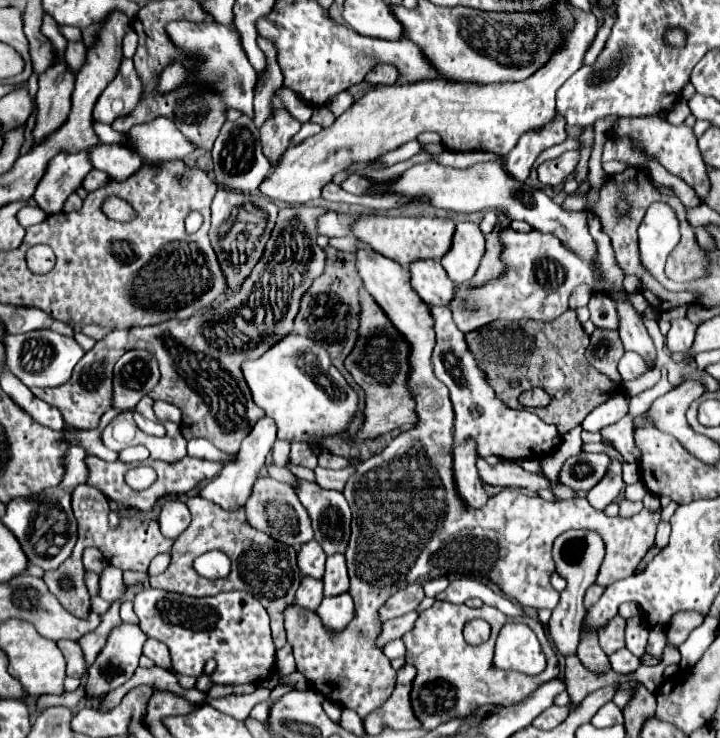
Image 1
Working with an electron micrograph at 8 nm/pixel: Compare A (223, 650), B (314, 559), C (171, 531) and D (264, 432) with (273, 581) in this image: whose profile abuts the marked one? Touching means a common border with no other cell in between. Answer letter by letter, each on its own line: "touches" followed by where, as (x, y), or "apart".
A: touches (226, 591)
B: touches (297, 562)
C: touches (189, 521)
D: touches (219, 504)

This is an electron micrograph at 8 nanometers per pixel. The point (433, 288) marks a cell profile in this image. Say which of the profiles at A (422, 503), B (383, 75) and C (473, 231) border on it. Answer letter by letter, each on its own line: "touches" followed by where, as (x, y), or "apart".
A: touches (415, 290)
B: apart
C: touches (446, 273)

